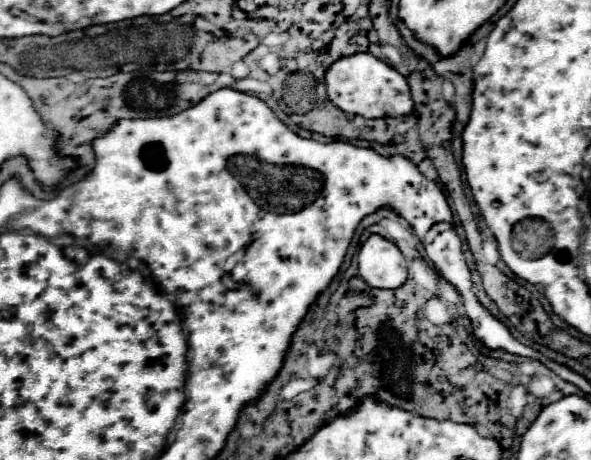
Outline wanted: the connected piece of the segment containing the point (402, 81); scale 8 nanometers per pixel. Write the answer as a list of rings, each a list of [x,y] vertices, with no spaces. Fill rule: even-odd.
[[[356,53],[336,61],[326,73],[326,91],[328,99],[336,107],[366,119],[408,117],[414,111],[414,101],[406,77],[370,53]]]

